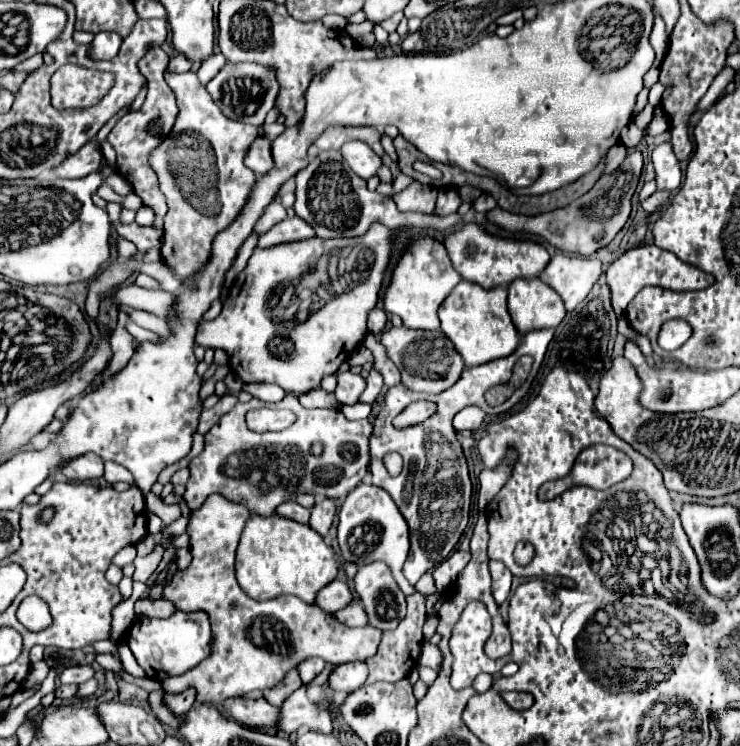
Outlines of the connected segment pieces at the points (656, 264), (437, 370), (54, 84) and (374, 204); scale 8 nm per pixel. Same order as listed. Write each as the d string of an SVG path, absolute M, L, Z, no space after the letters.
M645 245L629 249L615 263L611 263L607 269L607 283L613 295L613 309L617 317L623 317L629 301L647 285L659 285L671 291L689 291L689 289L709 287L709 283L713 283L713 277L705 275L703 271L697 271L697 267L689 267L689 263L683 263L673 253L659 249L657 245Z
M387 327L381 335L381 343L387 349L387 357L401 371L401 383L411 391L441 393L457 383L463 371L463 359L457 355L453 343L441 331L419 331L407 327Z
M63 65L51 77L51 101L59 109L91 107L111 87L109 73L93 71L79 65Z
M321 151L319 157L315 157L305 169L301 169L295 175L295 213L303 221L307 221L315 229L315 237L319 239L335 239L335 237L361 237L373 223L381 223L389 229L395 227L435 227L435 229L447 229L461 221L459 213L447 215L447 217L435 217L435 215L423 215L423 213L401 213L395 207L395 201L391 197L371 193L367 189L365 179L357 177L349 167L345 167L345 161L341 159L339 151Z

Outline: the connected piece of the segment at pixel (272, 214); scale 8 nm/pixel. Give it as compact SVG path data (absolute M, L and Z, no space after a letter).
M277 197L267 209L265 209L265 213L259 217L259 221L257 221L257 225L253 227L253 231L257 233L257 235L263 235L265 231L261 231L261 227L265 227L267 231L273 227L273 223L279 223L279 221L283 221L287 217L287 211L283 209L283 205L281 205L281 199Z

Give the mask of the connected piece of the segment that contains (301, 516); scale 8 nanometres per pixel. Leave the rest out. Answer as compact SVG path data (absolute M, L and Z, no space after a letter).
M295 501L283 503L283 507L279 507L277 513L283 515L283 517L289 517L289 519L293 519L293 521L299 521L299 523L307 523L307 521L309 521L309 515L311 515L309 509L301 507L301 505L295 503Z

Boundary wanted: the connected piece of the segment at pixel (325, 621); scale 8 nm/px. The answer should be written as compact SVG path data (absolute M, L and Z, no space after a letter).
M211 495L199 511L191 513L187 535L193 559L187 569L177 569L175 575L163 583L163 599L175 603L179 611L207 611L215 643L209 659L185 675L161 683L167 693L183 693L187 687L193 687L197 691L197 703L221 705L227 697L275 687L285 677L285 671L297 667L305 657L321 657L327 663L341 665L365 661L377 651L381 631L375 627L345 627L331 613L307 605L295 595L281 595L259 603L241 591L235 581L233 563L249 515L249 509L229 503L221 499L221 495Z

